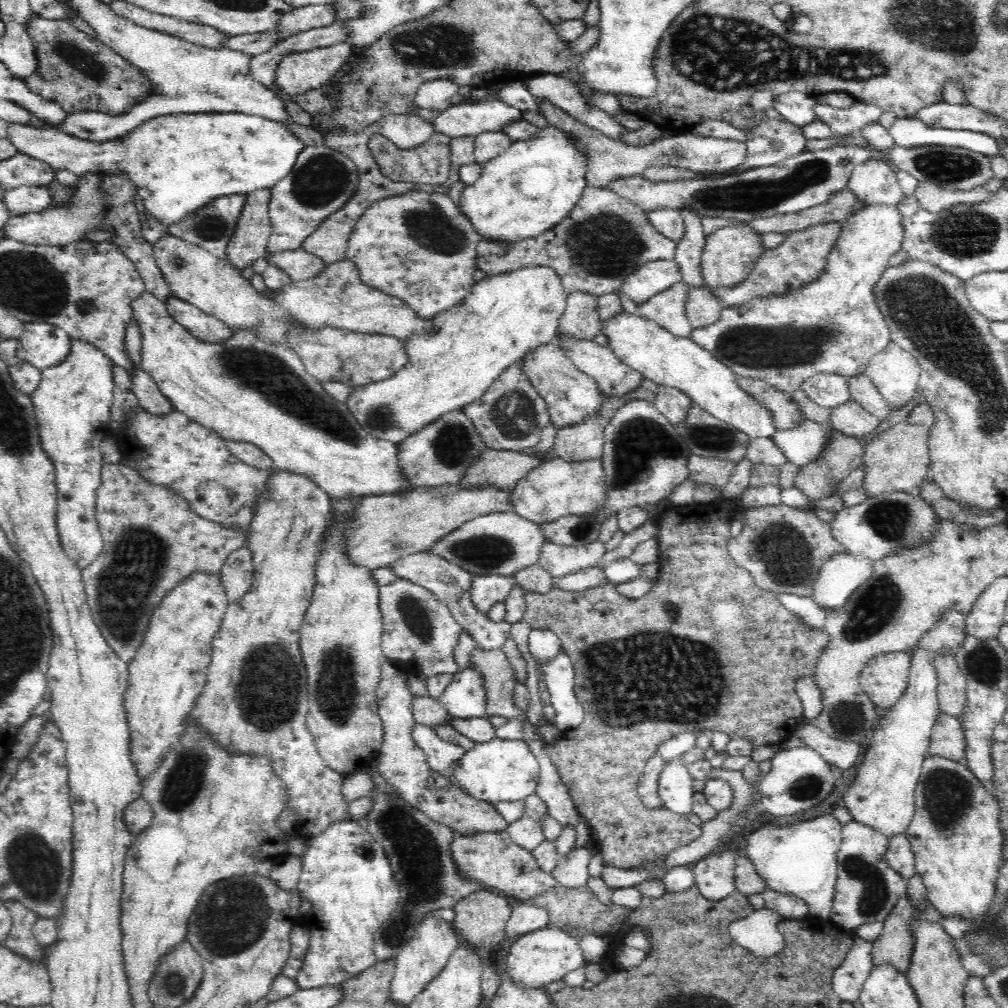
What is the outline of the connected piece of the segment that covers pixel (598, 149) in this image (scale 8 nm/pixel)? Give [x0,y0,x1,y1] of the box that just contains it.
[538,102,747,187]

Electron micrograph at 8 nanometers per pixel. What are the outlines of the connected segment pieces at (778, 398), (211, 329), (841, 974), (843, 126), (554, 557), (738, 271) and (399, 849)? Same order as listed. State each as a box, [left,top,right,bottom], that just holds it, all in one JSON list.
[[733,375,803,430],[166,295,233,341],[832,930,874,1003],[814,100,883,136],[537,541,607,578],[702,223,764,290],[364,762,524,962]]

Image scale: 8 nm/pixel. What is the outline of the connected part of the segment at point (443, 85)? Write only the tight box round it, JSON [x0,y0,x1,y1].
[416,78,459,112]

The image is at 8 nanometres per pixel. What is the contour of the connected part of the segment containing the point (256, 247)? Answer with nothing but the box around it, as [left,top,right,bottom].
[225,189,271,272]

